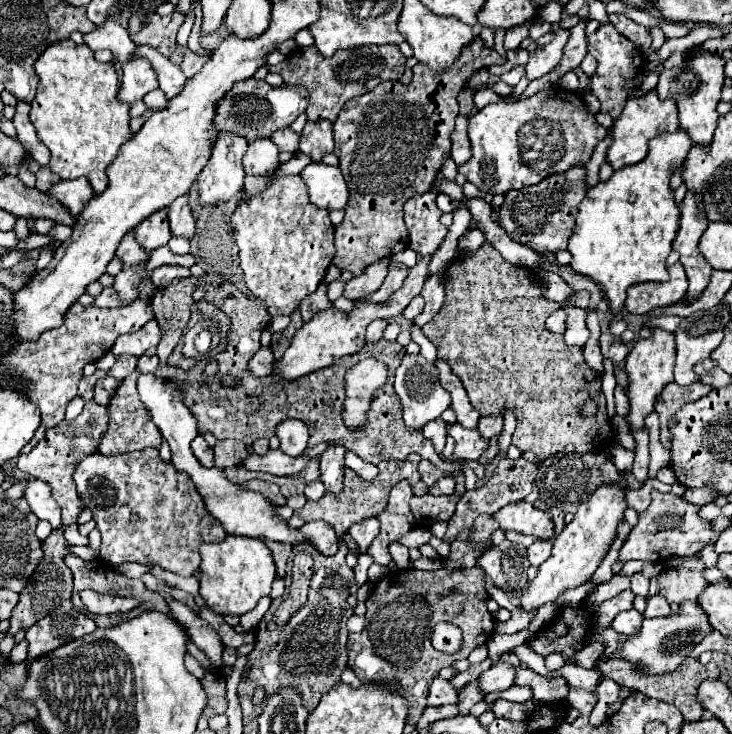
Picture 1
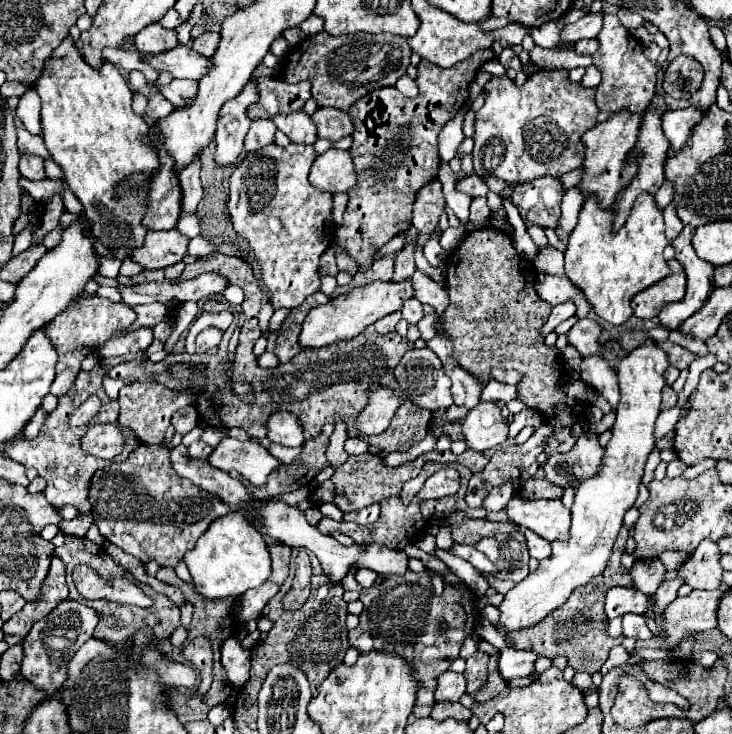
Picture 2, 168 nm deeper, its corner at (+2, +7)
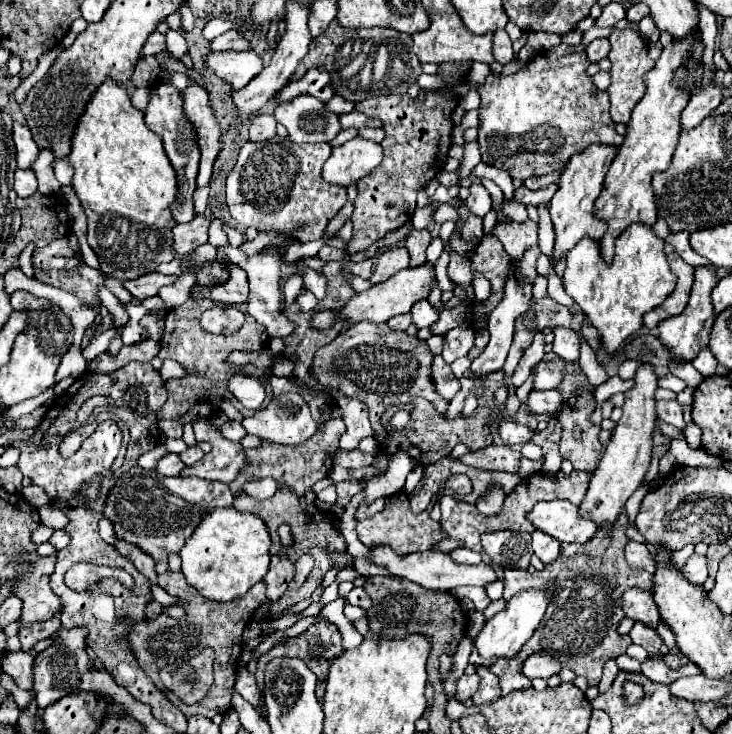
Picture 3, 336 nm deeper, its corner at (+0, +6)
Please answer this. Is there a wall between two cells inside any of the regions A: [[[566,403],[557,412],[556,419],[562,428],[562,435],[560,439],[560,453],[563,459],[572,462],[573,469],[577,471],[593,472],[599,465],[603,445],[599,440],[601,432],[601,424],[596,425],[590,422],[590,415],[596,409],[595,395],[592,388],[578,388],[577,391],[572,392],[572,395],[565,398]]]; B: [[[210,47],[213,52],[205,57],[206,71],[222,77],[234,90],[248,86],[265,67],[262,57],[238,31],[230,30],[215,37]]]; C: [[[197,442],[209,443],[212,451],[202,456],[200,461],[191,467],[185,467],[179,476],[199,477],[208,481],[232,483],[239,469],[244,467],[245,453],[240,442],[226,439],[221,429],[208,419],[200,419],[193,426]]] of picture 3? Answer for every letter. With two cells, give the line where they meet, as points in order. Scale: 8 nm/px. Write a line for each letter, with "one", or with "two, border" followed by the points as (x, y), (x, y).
A: one
B: two, border (251, 50), (232, 50), (213, 52)
C: one

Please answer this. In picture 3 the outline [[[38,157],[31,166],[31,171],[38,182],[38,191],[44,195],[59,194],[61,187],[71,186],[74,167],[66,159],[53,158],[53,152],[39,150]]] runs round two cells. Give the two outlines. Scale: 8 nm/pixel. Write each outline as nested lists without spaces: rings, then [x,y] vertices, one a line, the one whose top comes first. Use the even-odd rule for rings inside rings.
[[[39,150],[38,157],[31,166],[31,171],[34,171],[34,175],[38,182],[38,191],[44,193],[44,195],[59,194],[61,185],[59,181],[54,177],[53,167],[53,152],[49,150]]]
[[[55,159],[53,161],[54,177],[59,181],[61,187],[71,186],[74,177],[74,167],[66,159]]]

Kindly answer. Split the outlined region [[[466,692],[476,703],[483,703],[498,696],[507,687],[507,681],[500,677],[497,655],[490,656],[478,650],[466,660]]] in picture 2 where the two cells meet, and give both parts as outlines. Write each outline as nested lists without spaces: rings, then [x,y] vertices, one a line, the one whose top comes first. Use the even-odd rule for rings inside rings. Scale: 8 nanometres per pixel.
[[[478,650],[466,660],[466,671],[463,674],[466,677],[466,692],[469,695],[485,687],[490,658],[490,654]]]
[[[497,655],[491,656],[489,669],[487,669],[487,671],[488,676],[485,682],[485,687],[481,687],[481,689],[473,692],[471,695],[476,703],[483,703],[487,700],[491,700],[507,687],[507,681],[504,681],[498,672]]]

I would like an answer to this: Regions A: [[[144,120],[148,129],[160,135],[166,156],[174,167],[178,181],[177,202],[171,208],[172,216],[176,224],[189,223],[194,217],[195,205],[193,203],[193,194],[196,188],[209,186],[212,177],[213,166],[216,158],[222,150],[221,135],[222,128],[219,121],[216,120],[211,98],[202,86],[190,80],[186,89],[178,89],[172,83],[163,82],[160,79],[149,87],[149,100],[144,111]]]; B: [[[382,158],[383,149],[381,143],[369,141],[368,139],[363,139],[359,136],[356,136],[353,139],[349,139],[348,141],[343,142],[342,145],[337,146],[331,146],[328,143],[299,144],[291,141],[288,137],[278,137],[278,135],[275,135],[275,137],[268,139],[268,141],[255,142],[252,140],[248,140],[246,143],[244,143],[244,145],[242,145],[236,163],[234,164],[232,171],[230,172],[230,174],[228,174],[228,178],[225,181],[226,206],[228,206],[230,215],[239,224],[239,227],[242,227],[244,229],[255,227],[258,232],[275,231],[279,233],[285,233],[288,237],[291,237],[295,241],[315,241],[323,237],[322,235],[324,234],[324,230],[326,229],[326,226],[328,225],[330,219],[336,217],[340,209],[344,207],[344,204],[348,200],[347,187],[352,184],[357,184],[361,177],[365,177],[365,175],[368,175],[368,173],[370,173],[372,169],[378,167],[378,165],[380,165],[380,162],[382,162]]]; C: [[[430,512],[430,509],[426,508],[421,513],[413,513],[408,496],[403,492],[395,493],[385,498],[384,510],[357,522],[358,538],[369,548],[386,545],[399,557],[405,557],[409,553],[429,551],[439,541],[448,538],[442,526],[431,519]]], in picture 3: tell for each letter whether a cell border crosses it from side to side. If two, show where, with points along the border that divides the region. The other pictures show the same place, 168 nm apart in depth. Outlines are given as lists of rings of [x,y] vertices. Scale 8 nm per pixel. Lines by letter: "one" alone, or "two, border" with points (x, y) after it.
A: two, border (182, 90), (183, 111), (197, 134), (200, 153), (196, 176), (197, 187)
B: two, border (331, 146), (328, 158), (321, 168), (321, 175), (329, 182), (342, 184), (346, 187)
C: one

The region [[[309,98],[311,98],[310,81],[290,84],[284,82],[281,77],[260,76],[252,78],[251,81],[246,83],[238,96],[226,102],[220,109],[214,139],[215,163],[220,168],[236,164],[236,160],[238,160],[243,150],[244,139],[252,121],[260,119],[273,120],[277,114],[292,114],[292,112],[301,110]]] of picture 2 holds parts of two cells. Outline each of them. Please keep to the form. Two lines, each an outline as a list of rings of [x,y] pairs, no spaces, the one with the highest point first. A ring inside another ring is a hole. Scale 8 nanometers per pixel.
[[[260,76],[252,78],[257,85],[258,100],[246,110],[250,120],[273,120],[277,114],[285,114],[301,110],[304,103],[311,98],[310,81],[298,83],[284,82],[281,77]]]
[[[249,81],[238,96],[226,102],[226,104],[222,106],[222,109],[220,109],[214,139],[215,163],[218,167],[226,168],[236,164],[236,160],[238,160],[244,147],[245,136],[252,123],[252,120],[246,116],[246,110],[257,100],[257,85]]]

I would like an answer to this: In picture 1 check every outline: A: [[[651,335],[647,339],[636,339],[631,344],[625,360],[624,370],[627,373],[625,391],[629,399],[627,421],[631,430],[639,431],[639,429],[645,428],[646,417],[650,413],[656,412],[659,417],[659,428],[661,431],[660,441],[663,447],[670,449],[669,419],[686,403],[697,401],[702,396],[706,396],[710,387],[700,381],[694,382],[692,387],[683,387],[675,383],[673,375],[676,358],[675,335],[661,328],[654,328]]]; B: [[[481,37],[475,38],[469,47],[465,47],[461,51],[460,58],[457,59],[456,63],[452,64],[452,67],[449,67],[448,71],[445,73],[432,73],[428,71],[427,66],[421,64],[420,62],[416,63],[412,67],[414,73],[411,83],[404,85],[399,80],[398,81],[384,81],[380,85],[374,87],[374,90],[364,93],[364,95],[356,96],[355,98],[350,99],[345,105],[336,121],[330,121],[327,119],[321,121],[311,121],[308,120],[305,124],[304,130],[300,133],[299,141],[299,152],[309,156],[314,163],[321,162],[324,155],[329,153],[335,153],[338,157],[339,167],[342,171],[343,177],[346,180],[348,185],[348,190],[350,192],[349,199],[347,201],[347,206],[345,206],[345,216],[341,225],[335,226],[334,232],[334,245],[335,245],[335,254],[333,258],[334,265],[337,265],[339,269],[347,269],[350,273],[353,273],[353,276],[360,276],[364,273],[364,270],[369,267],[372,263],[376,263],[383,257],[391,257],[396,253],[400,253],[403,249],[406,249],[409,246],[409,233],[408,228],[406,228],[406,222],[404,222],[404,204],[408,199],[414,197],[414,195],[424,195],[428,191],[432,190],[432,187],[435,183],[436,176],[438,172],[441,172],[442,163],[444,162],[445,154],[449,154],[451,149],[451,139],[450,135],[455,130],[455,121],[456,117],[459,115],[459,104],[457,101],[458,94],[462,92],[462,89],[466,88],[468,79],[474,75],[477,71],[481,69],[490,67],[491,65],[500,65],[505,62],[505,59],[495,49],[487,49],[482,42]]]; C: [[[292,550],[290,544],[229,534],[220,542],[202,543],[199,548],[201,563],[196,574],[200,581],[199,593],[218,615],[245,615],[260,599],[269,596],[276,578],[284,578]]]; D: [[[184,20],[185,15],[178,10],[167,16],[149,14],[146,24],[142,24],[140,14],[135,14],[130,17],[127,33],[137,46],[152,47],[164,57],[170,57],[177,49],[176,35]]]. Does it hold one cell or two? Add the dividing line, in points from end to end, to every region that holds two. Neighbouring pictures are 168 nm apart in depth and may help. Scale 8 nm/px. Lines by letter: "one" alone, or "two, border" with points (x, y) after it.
A: two, border (673, 382), (670, 382), (660, 392), (655, 402), (655, 411)
B: two, border (333, 121), (333, 137), (333, 152)
C: two, border (262, 539), (272, 555), (277, 577)
D: one

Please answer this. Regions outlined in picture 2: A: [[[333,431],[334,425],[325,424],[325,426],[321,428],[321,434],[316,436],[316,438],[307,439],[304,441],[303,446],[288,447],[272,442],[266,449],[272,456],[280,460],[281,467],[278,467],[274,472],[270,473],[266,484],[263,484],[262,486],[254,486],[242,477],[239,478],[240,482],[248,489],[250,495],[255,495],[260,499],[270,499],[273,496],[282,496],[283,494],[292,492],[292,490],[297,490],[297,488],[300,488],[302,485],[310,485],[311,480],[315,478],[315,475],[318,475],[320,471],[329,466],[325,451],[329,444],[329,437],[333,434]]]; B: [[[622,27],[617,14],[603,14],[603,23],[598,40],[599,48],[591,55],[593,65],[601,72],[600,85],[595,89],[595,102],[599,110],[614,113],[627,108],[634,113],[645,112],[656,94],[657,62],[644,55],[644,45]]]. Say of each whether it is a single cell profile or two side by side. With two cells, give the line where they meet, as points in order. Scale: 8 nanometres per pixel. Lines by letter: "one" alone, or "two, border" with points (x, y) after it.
A: two, border (303, 446), (297, 458), (290, 463), (281, 463)
B: one

